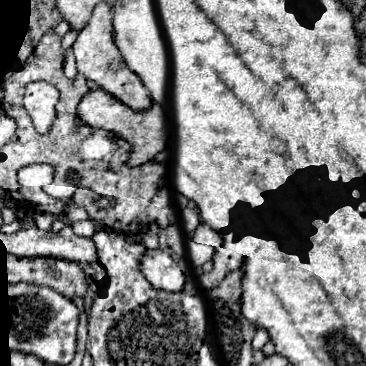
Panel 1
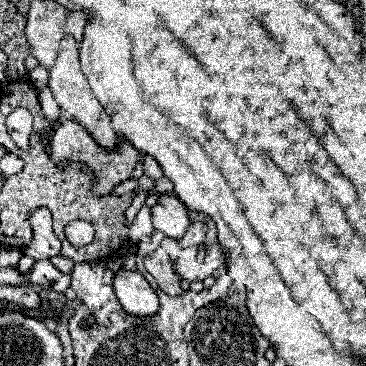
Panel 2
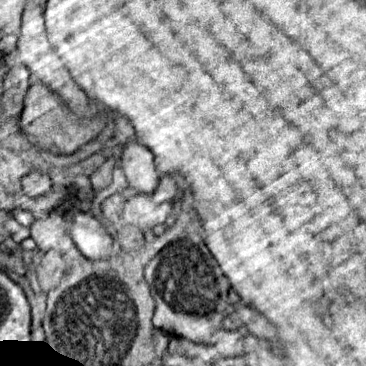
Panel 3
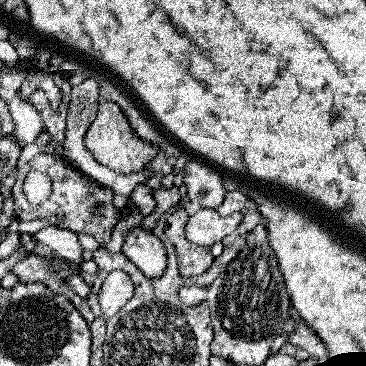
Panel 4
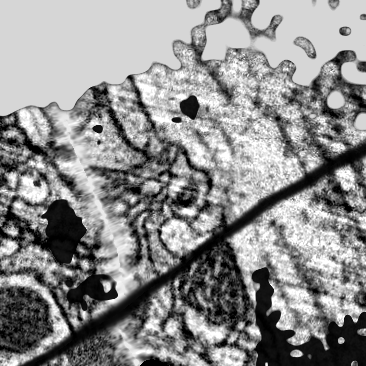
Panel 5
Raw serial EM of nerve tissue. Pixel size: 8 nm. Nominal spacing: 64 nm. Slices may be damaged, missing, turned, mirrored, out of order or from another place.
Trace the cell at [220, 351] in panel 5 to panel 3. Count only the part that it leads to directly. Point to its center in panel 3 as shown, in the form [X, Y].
[230, 343]

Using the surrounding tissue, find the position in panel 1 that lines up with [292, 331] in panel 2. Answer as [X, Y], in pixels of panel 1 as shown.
[280, 322]

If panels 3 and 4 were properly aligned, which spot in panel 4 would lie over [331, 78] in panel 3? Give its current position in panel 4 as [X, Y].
[354, 130]

